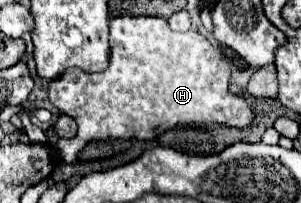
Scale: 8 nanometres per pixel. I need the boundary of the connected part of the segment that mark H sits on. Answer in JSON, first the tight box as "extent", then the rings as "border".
{"extent":[48,16,254,162],"border":[[[118,16],[110,22],[110,64],[104,72],[88,74],[80,68],[68,68],[62,76],[48,84],[50,102],[78,124],[78,134],[70,140],[58,140],[54,150],[60,162],[74,162],[76,154],[90,140],[106,138],[138,138],[152,140],[178,124],[224,124],[232,128],[248,128],[254,122],[254,108],[228,90],[230,66],[222,54],[196,30],[174,32],[164,18],[152,16]]]}

